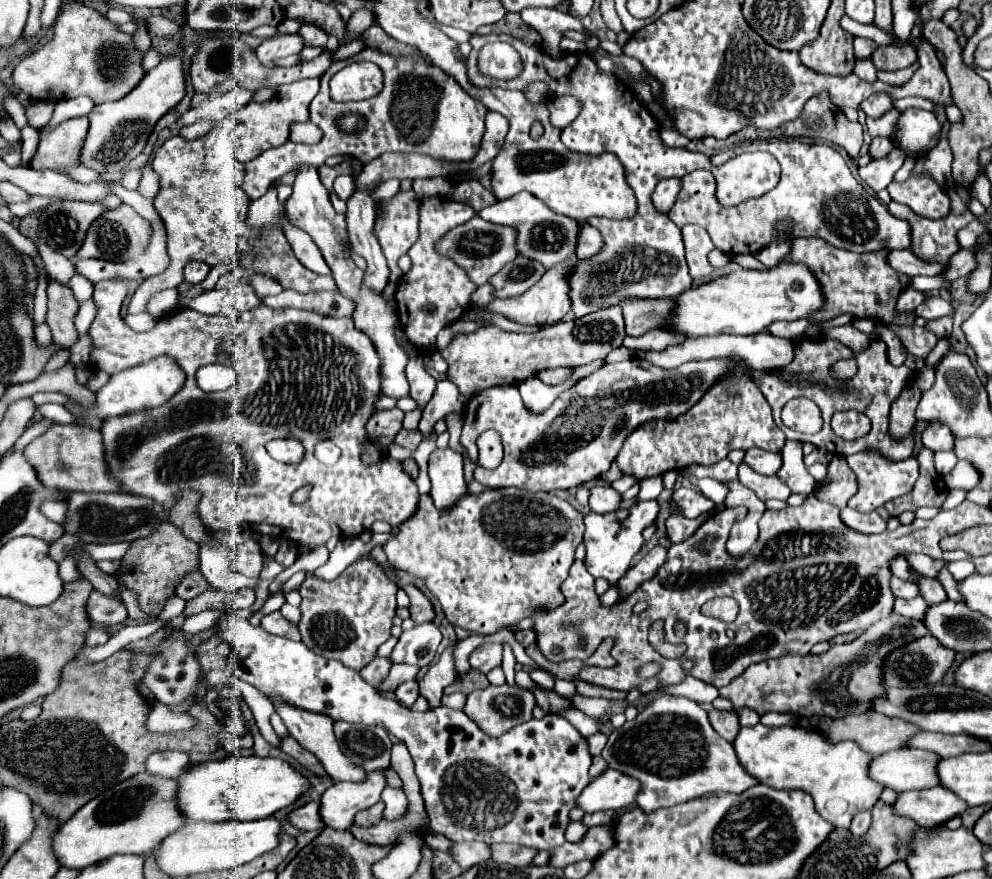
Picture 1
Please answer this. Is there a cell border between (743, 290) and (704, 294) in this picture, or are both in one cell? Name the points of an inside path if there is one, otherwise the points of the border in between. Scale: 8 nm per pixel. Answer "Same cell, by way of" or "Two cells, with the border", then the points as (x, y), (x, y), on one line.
Same cell, by way of (724, 292)

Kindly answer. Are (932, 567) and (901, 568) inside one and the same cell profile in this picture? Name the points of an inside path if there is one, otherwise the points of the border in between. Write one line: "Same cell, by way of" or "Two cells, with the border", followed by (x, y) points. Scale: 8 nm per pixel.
Two cells, with the border (904, 557), (921, 575)

